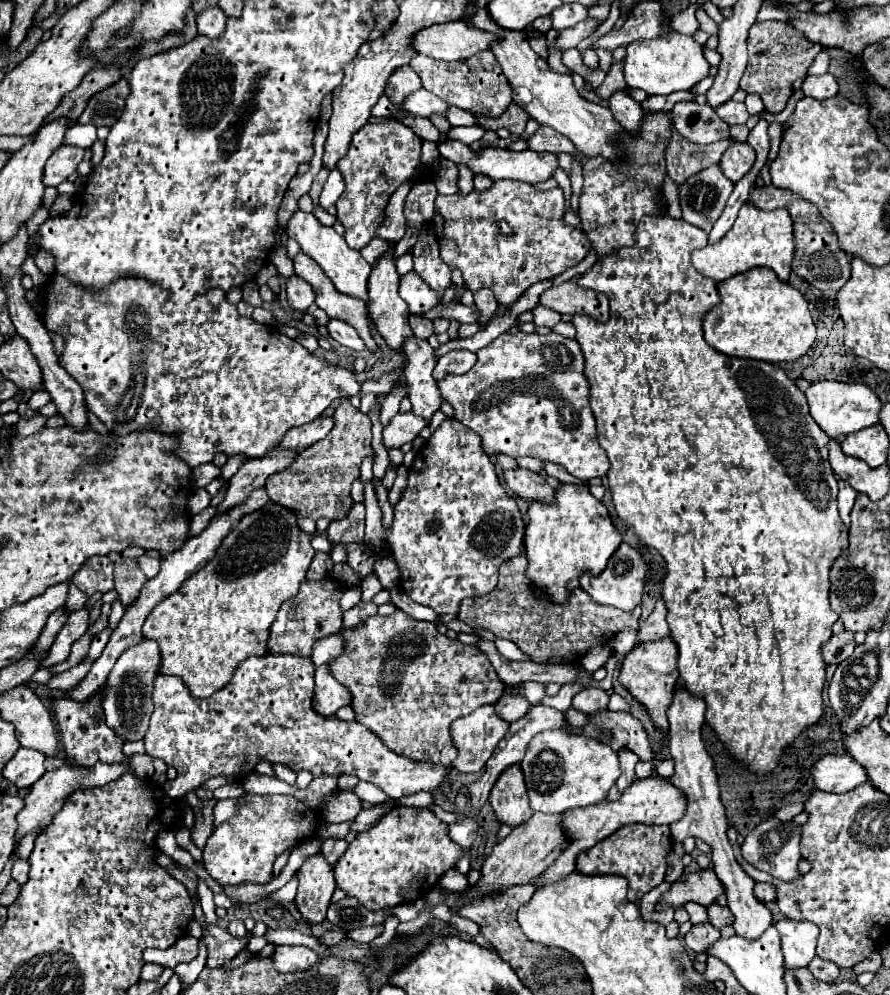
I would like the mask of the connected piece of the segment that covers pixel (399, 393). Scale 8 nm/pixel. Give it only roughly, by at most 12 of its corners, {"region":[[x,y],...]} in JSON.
{"region":[[400,380],[400,388],[382,398],[380,422],[398,412],[400,400],[408,396],[408,386]]}

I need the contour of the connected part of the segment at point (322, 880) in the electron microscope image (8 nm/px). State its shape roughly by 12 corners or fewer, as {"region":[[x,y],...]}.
{"region":[[322,854],[298,870],[294,900],[308,926],[322,924],[336,888]]}

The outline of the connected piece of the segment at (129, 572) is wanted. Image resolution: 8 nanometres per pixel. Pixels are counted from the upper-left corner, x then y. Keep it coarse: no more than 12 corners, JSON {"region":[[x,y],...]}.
{"region":[[134,558],[114,562],[114,588],[124,608],[146,580]]}

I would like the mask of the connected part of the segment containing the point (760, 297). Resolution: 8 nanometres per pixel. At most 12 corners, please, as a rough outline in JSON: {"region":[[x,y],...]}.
{"region":[[768,268],[718,284],[706,342],[770,364],[816,340],[804,296]]}

